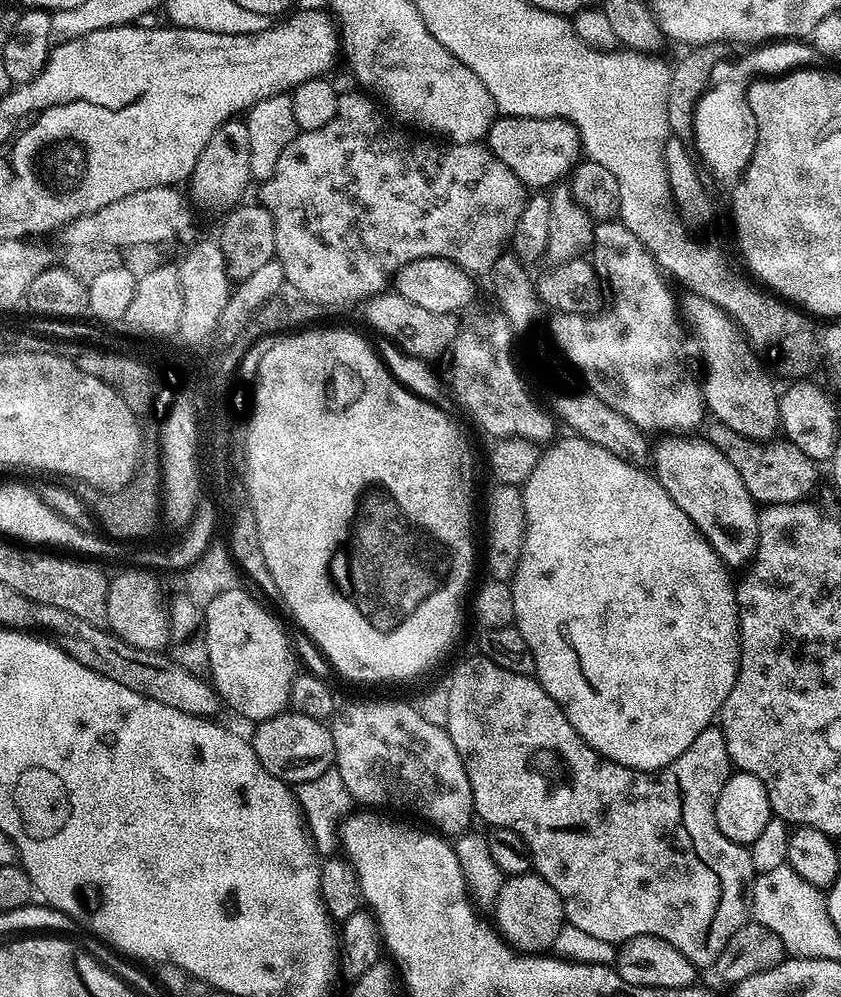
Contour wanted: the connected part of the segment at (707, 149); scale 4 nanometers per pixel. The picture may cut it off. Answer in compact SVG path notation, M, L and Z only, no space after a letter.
M732 76L729 80L713 83L705 92L703 98L698 102L696 107L696 147L695 151L700 152L699 159L704 159L703 167L712 171L712 176L720 184L728 184L734 186L743 176L746 166L750 162L750 158L754 154L754 146L756 145L756 119L754 114L748 108L748 90L749 81L743 80L740 76Z

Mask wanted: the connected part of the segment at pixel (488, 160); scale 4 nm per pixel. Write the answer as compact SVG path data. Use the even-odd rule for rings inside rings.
M360 90L340 94L338 110L334 118L330 118L330 122L326 122L322 130L300 132L294 138L294 142L290 142L290 146L286 146L286 150L278 154L278 166L274 166L274 174L271 178L259 185L261 196L259 199L274 218L274 246L276 247L274 259L282 266L287 287L289 289L292 287L296 291L293 293L299 294L303 299L311 300L314 304L323 304L329 309L356 304L359 300L367 301L383 293L387 289L384 287L387 284L389 287L396 274L407 264L422 258L446 258L470 273L475 273L476 268L491 270L509 247L510 238L518 226L518 218L522 218L522 210L528 205L529 189L520 181L518 174L514 174L514 170L510 170L510 166L502 162L502 158L498 158L488 149L487 143L454 144L437 142L432 138L421 138L419 135L407 136L403 132L405 131L403 127L397 126L383 111L380 113L376 109L375 103L377 104L377 101L371 95Z

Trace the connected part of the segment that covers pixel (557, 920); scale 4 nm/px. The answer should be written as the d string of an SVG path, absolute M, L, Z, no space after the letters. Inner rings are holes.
M535 874L507 877L497 895L494 910L495 927L507 944L520 954L547 953L554 938L558 938L558 930L562 930L566 923L564 903L558 898L558 890Z

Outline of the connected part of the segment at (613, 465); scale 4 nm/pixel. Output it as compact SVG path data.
M568 434L565 437L565 440L558 441L559 439L557 439L555 442L549 443L541 451L538 466L534 466L534 474L530 474L530 478L522 486L524 509L526 510L526 530L524 531L522 558L518 562L518 570L512 575L510 581L514 594L514 614L516 615L514 627L522 634L522 638L526 638L526 646L530 646L530 654L534 654L535 679L539 680L546 690L546 694L550 694L550 698L554 698L554 702L558 702L562 714L566 714L570 726L574 726L577 734L605 760L613 760L615 764L621 764L639 772L658 772L670 762L674 762L674 758L682 755L690 746L690 742L694 742L694 738L698 738L698 734L702 734L702 730L713 727L730 690L734 690L736 675L740 672L740 607L736 604L736 584L734 577L732 578L733 573L724 563L724 559L710 546L707 538L700 533L700 529L696 528L694 522L690 522L688 515L677 506L674 498L670 498L670 494L666 494L666 490L651 471L643 472L645 470L643 467L634 465L629 460L618 458L614 454L610 454L610 450L602 450L602 446L594 446L594 442L583 440L581 436Z

